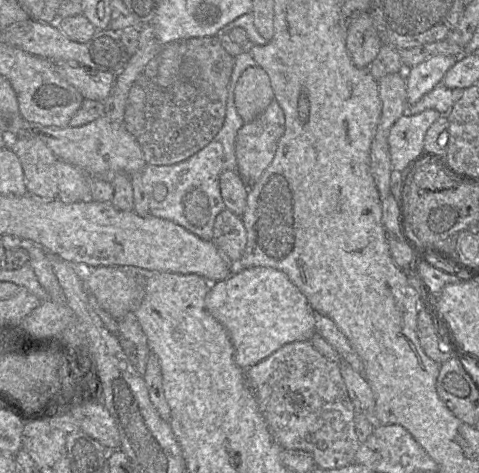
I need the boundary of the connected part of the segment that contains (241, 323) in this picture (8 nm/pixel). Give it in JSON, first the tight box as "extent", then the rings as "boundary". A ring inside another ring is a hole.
{"extent":[205,264,316,369],"boundary":[[[238,264],[232,265],[233,272],[228,278],[210,284],[210,290],[205,297],[205,306],[227,330],[234,348],[235,363],[241,369],[256,365],[287,343],[311,339],[316,333],[315,311],[284,272],[270,267],[240,269]]]}

